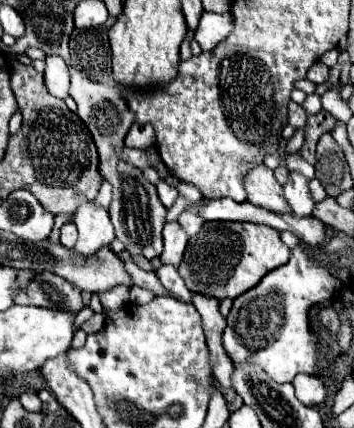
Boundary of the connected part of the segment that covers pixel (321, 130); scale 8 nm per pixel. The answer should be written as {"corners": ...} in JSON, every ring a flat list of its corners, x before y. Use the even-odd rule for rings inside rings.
{"corners":[[321,110,321,112,315,114,315,116,309,116,307,126,305,126,305,144,303,144,303,148,301,148,301,156,303,156,309,164,315,164,315,162,317,162,317,158,315,158,317,142,319,142,319,138,321,138,321,134,333,132,335,122,337,122,337,120,335,120,329,112,325,112,325,110]]}

